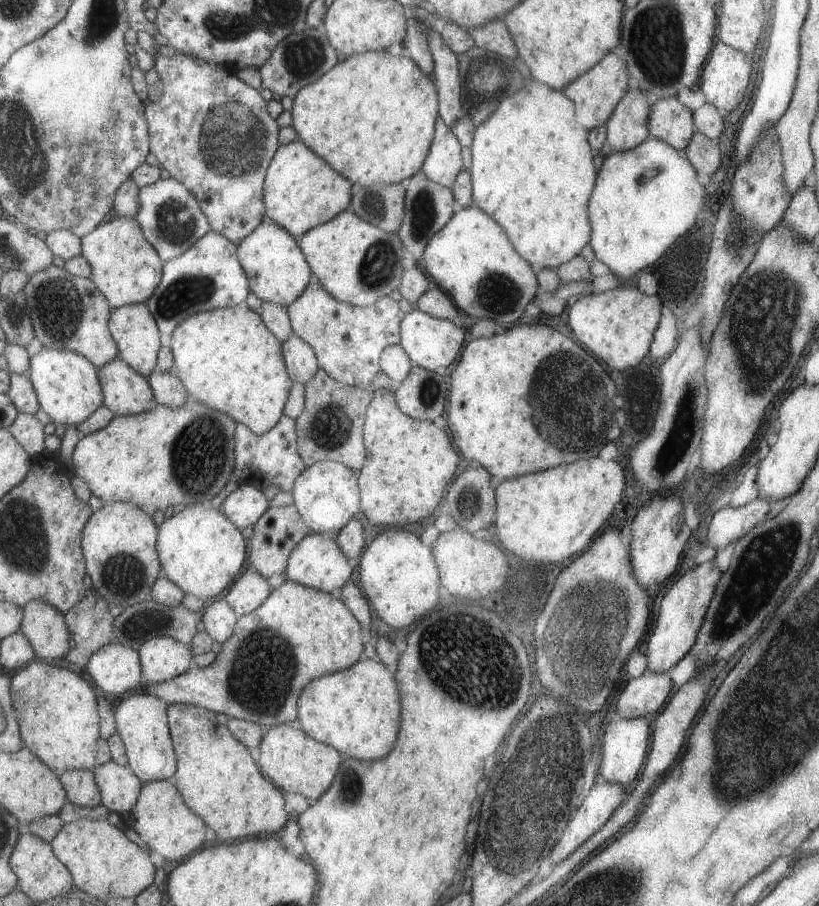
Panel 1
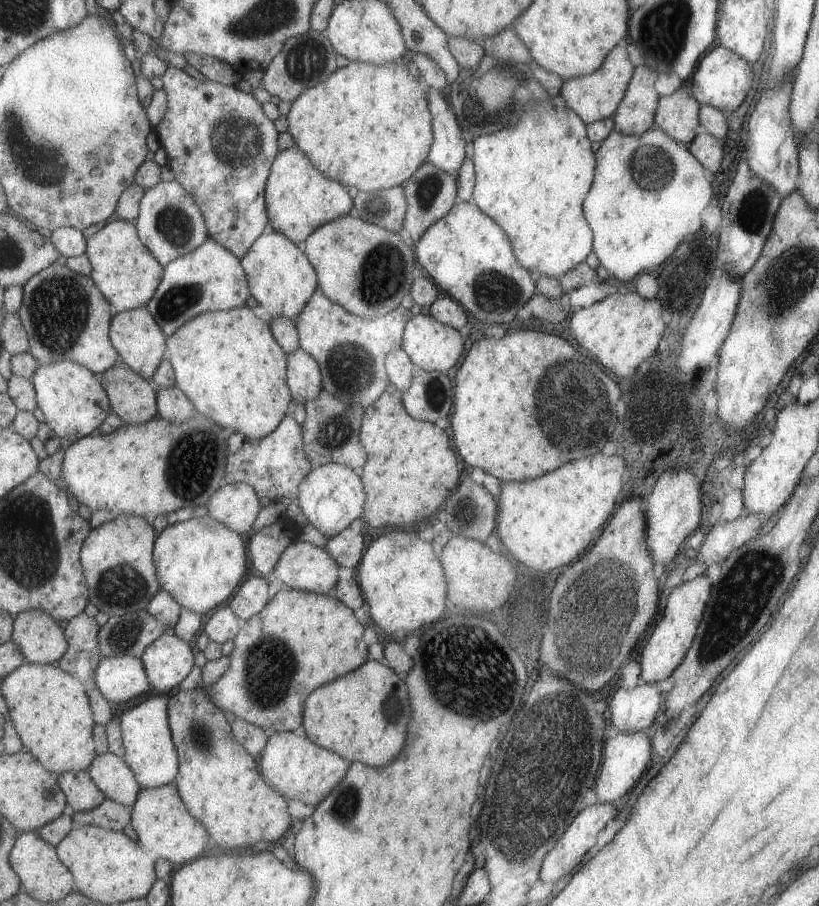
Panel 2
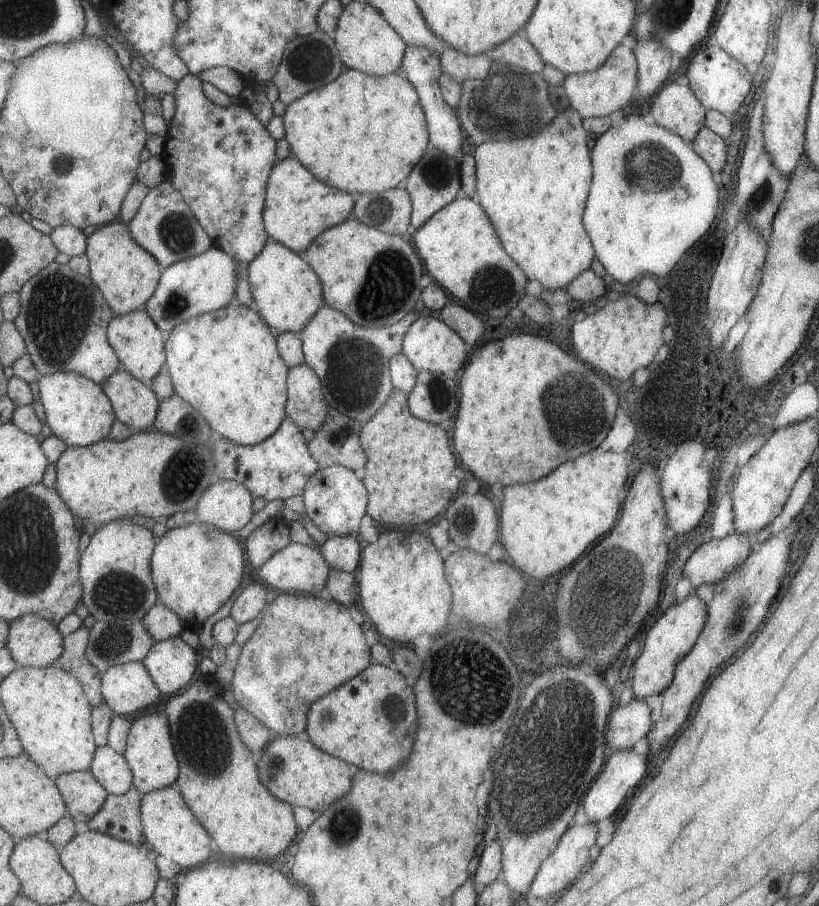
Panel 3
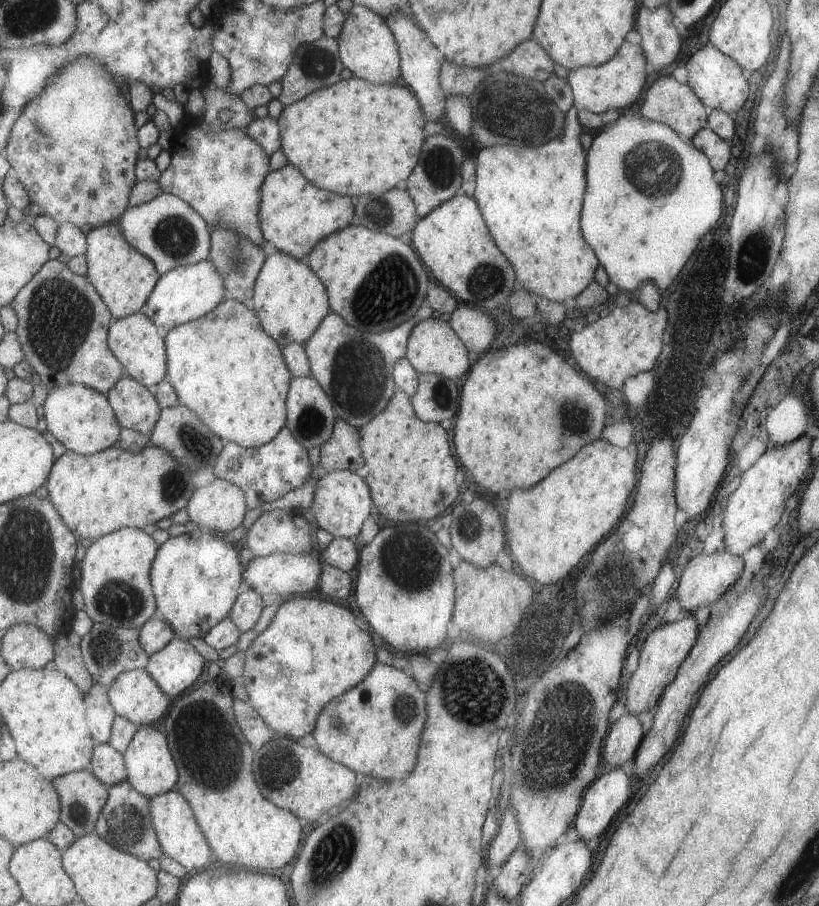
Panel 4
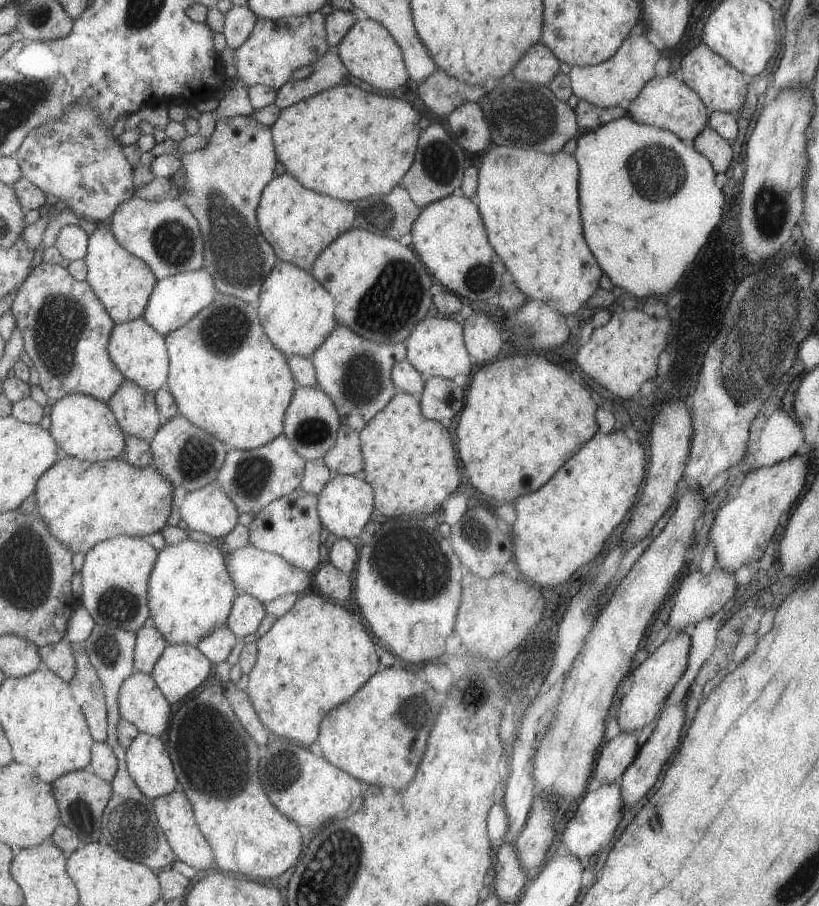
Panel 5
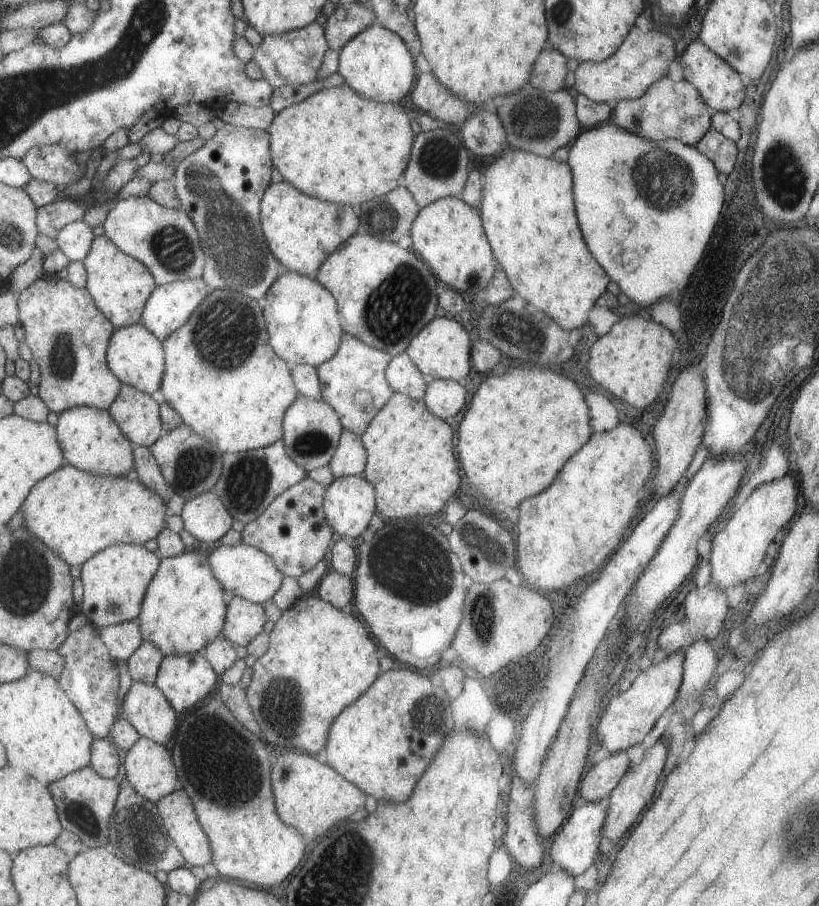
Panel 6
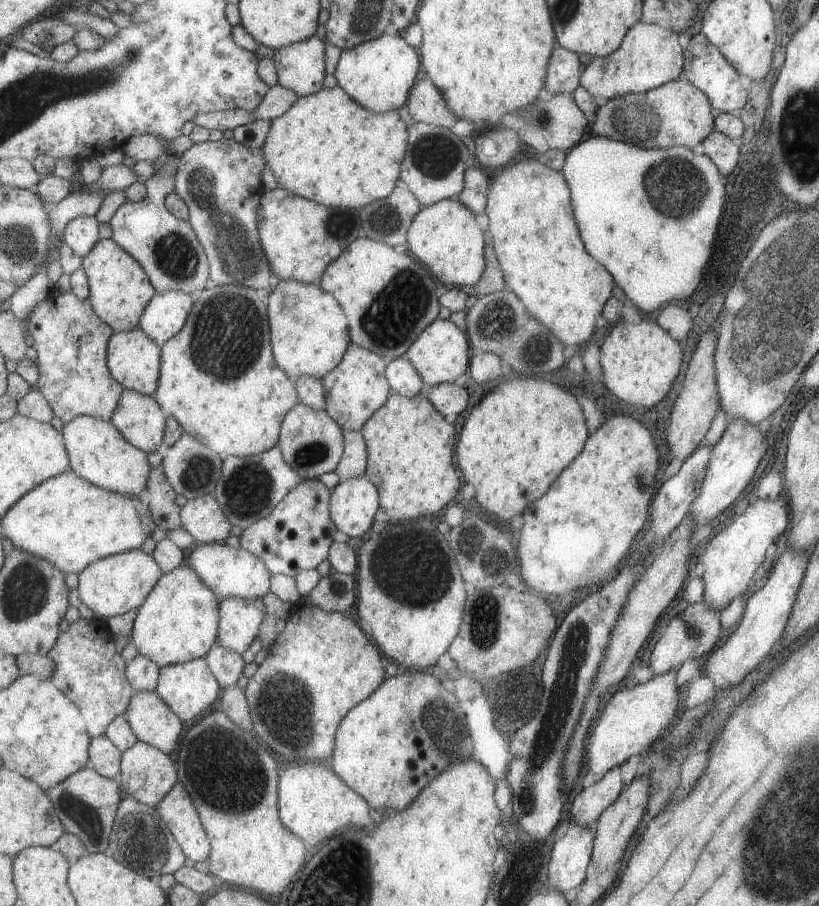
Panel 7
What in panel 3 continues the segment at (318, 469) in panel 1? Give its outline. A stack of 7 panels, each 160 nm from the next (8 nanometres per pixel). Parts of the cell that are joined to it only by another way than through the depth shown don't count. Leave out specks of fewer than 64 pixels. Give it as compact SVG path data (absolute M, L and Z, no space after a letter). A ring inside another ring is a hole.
M343 465L320 468L319 472L309 479L303 497L305 513L328 537L359 531L363 518L368 514L369 491L364 479Z

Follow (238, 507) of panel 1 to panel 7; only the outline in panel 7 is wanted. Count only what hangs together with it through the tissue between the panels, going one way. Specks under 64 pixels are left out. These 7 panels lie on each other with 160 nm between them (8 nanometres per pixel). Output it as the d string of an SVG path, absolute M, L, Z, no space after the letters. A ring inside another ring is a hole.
M214 494L197 499L189 499L188 503L181 510L181 516L182 526L195 539L196 544L224 542L231 536L233 524Z

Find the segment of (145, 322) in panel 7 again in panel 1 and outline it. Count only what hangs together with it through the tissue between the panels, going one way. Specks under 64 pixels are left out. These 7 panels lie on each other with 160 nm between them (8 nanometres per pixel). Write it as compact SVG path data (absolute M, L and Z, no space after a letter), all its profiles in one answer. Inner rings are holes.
M211 231L185 254L165 262L163 280L156 293L146 302L163 334L172 335L183 321L193 315L245 305L252 290L238 250L239 245L236 242Z

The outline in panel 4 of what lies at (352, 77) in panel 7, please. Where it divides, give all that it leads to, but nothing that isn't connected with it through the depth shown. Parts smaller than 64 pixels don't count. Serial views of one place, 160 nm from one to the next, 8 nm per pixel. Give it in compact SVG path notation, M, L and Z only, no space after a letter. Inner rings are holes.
M354 4L347 15L348 20L338 38L344 66L355 76L376 85L397 82L402 77L402 58L399 43L388 22L365 5Z

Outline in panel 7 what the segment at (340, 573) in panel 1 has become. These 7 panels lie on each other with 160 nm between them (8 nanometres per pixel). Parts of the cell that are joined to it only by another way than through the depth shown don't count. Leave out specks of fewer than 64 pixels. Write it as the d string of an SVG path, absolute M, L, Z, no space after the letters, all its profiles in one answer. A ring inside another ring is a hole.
M224 542L214 544L198 544L188 558L189 566L197 570L197 574L213 588L221 600L237 597L247 599L263 598L272 592L273 573L259 556L241 548L231 548Z

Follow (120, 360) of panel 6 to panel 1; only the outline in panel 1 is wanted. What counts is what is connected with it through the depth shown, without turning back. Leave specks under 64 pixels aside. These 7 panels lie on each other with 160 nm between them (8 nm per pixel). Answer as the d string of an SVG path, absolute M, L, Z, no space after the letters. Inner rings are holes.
M147 303L125 305L121 308L113 309L110 329L120 347L119 358L128 362L135 370L140 371L142 375L150 378L152 372L157 368L158 358L163 344L161 344L162 332L155 316L153 316L152 310L149 310Z

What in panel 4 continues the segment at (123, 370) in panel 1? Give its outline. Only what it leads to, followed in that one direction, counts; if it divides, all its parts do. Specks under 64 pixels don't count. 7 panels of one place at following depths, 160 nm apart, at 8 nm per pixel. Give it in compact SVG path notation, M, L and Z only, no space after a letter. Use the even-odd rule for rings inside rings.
M127 374L107 395L123 429L153 432L164 409L153 390Z

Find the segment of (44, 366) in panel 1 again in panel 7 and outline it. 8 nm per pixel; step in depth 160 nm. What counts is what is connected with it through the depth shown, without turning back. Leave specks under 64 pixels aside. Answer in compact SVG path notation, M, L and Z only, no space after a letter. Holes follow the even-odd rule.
M84 415L64 424L62 429L66 448L72 463L71 470L105 490L145 498L152 468L149 456L133 446L112 420Z

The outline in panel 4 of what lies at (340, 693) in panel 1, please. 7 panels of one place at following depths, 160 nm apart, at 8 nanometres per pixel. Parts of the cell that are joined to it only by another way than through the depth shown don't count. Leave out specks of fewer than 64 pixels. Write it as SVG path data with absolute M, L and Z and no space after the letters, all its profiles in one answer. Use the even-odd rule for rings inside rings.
M378 662L360 685L329 702L313 735L319 749L338 763L369 776L403 780L417 766L427 721L427 689L403 670Z

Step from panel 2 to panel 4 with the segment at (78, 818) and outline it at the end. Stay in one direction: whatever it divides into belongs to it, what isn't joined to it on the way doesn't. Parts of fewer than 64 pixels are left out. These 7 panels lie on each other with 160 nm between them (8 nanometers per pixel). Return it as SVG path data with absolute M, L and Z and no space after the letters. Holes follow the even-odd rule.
M127 779L109 787L108 804L101 811L96 831L114 847L145 861L161 858L165 854L155 828L150 798L138 791Z

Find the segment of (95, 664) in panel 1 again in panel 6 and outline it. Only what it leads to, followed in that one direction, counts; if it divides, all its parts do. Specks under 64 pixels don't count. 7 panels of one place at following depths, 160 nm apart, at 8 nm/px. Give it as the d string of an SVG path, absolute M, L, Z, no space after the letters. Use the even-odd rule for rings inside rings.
M133 682L124 698L123 709L121 716L135 726L141 737L155 740L155 742L164 746L167 746L173 740L173 736L177 732L179 716L172 703L167 699L167 696L156 684Z

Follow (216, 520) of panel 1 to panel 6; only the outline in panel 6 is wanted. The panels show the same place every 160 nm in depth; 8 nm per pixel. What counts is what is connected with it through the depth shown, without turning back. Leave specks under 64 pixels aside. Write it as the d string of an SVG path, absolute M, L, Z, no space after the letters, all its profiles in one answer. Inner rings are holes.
M195 546L179 556L162 560L148 590L139 618L141 631L144 640L161 648L165 657L202 652L222 638L231 595L213 572L209 556L197 552Z

